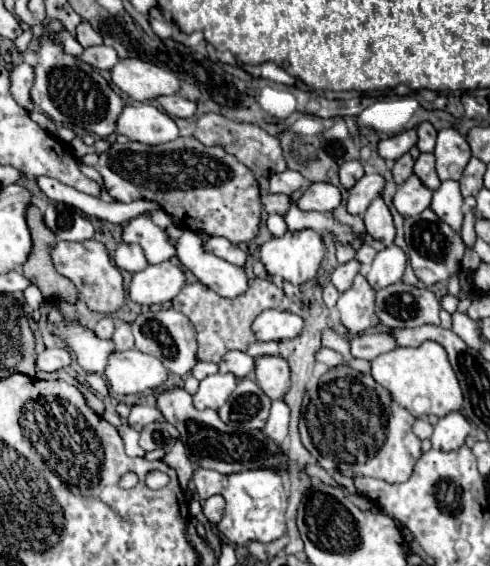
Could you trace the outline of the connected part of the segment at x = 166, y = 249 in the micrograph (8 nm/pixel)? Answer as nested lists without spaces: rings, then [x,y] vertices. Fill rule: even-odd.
[[[138,216],[122,230],[126,242],[136,242],[144,248],[148,264],[160,264],[176,256],[172,239],[179,238],[183,230],[175,225],[158,228],[148,216]]]

